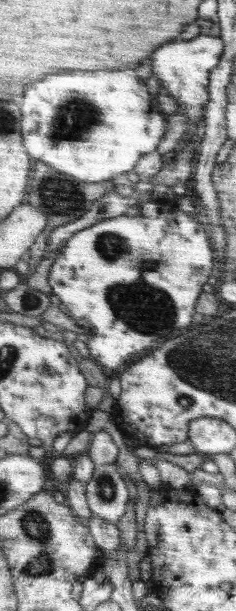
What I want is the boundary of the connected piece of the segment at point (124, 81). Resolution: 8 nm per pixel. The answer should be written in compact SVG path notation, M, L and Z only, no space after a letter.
M135 68L115 70L115 72L97 70L97 72L89 72L89 74L85 74L83 70L71 70L71 72L51 74L49 78L43 78L41 82L33 82L33 86L29 86L29 90L25 90L25 94L23 94L23 98L21 98L21 114L23 114L21 134L25 134L25 146L29 146L29 154L33 154L33 158L37 158L38 162L45 162L45 164L53 166L55 170L59 170L59 172L63 172L63 174L75 176L75 178L81 180L81 182L93 183L111 181L117 175L134 170L140 159L145 154L153 153L153 150L161 143L168 126L167 114L161 110L156 96L149 94L146 80L137 76L137 70L135 70Z

